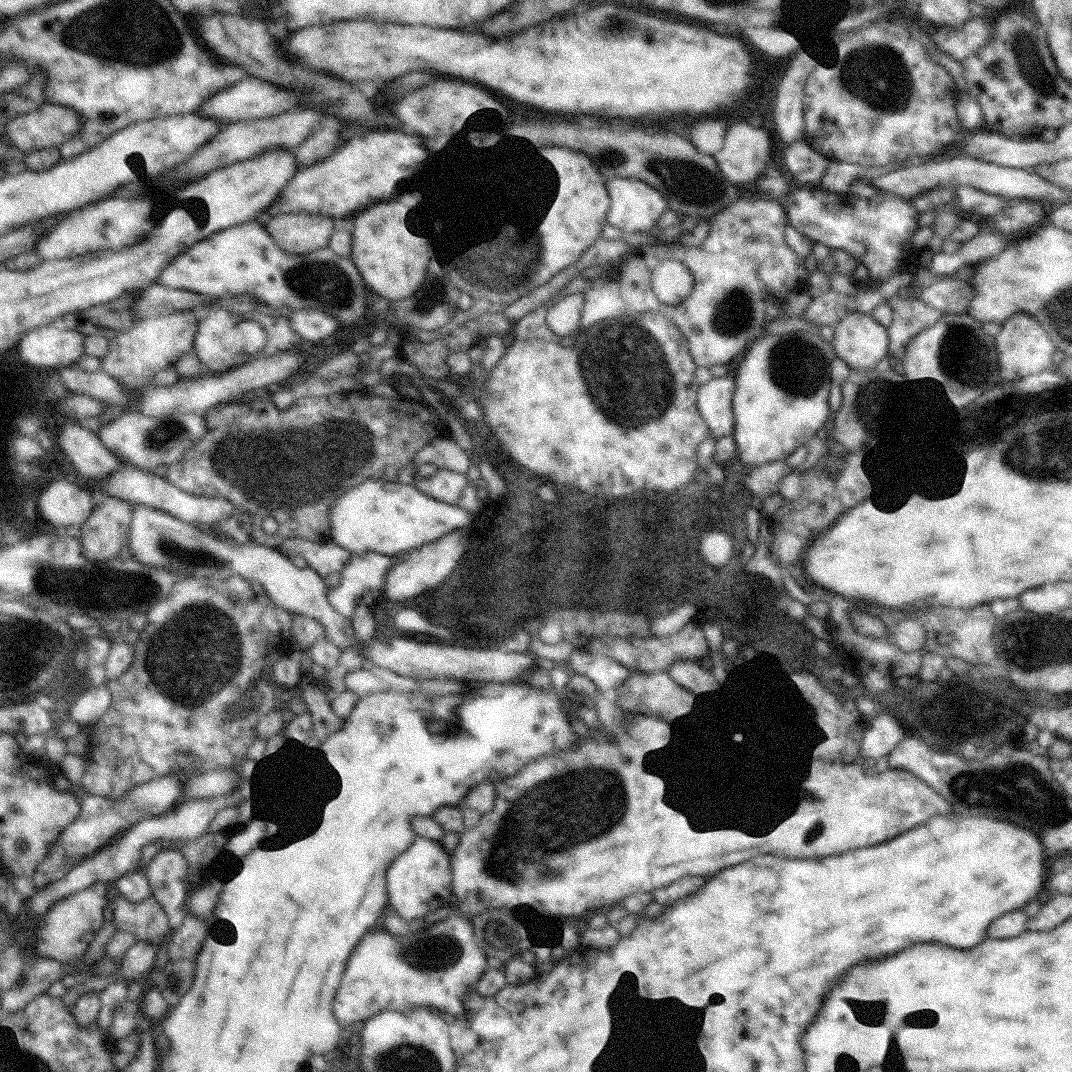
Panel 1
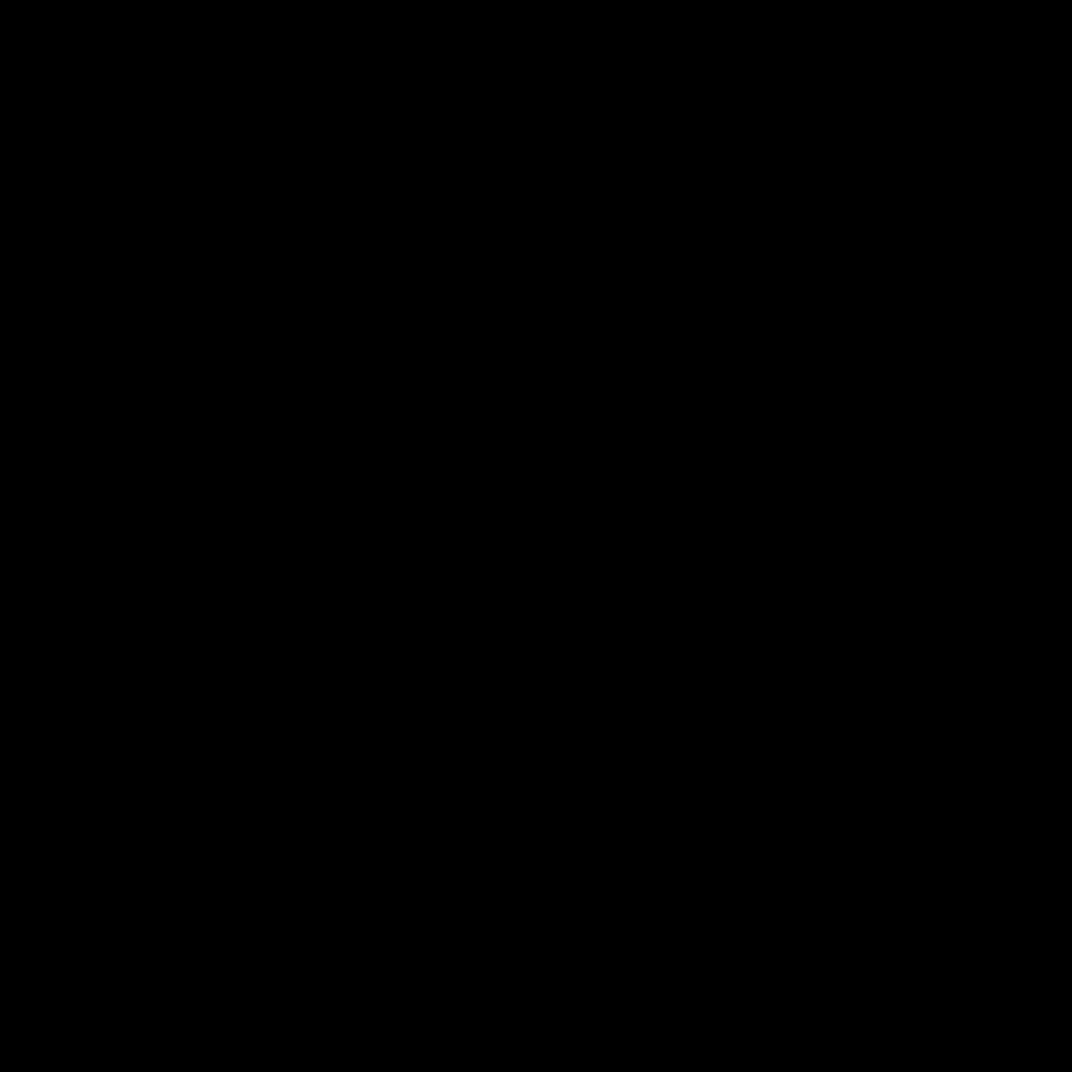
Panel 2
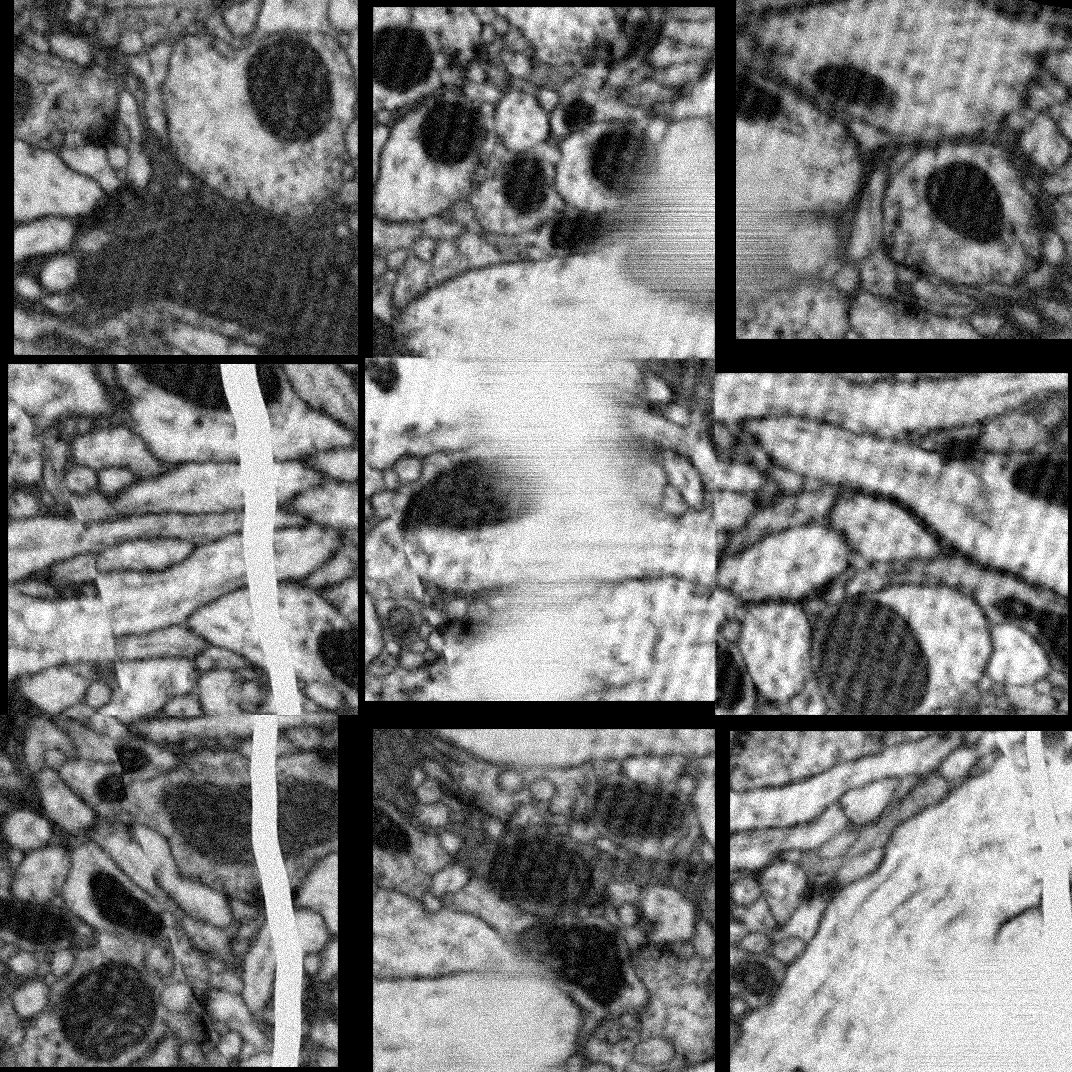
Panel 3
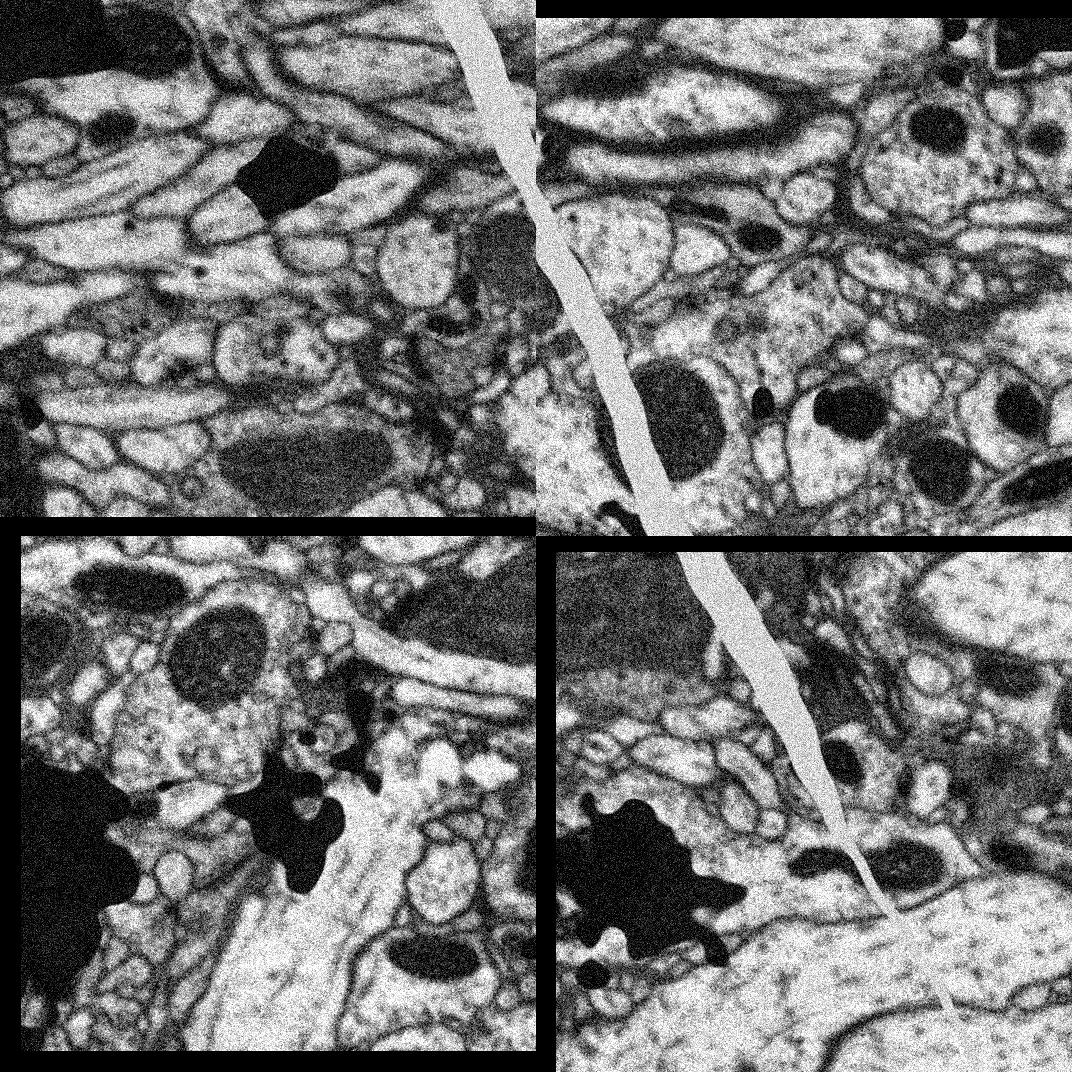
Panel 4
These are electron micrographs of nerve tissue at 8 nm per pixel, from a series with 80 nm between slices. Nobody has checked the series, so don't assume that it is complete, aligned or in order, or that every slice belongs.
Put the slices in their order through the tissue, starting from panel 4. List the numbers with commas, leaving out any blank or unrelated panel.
4, 1, 3

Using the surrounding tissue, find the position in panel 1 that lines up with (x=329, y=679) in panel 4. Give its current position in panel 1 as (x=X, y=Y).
(x=304, y=673)

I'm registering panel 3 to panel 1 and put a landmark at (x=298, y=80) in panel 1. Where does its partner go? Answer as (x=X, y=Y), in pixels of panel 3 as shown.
(x=727, y=464)

